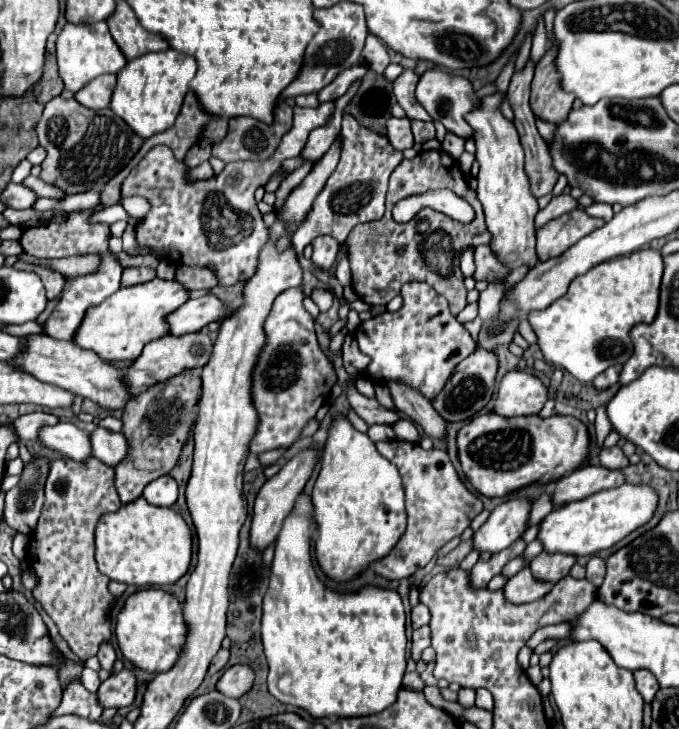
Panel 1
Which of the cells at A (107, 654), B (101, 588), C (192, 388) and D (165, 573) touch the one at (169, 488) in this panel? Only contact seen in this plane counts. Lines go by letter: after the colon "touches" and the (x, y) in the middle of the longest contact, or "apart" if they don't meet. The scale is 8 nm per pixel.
A: apart
B: apart
C: touches (152, 481)
D: touches (155, 505)

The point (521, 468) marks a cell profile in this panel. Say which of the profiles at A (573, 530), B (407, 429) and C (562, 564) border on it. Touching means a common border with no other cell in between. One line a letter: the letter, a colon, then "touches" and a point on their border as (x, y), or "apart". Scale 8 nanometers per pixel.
A: apart
B: apart
C: apart

